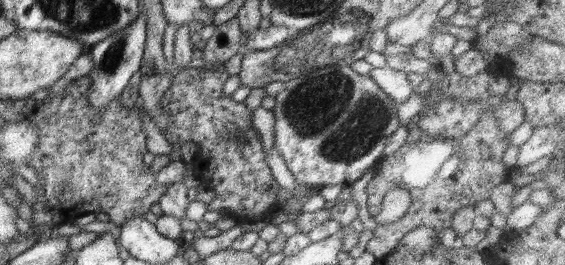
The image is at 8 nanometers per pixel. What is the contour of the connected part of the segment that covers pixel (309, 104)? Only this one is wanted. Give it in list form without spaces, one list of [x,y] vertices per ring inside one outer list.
[[[322,60],[319,64],[307,67],[305,73],[286,82],[285,88],[275,96],[275,106],[272,109],[275,120],[274,145],[279,149],[281,157],[285,159],[289,170],[291,170],[291,173],[295,176],[298,184],[303,184],[304,186],[315,185],[318,189],[328,185],[345,184],[346,186],[350,186],[355,183],[357,179],[361,178],[361,176],[371,168],[371,165],[383,157],[383,149],[385,148],[388,137],[390,137],[392,133],[395,133],[396,129],[401,125],[397,115],[398,106],[399,105],[395,103],[371,77],[355,73],[355,71],[349,67],[349,64],[344,62]]]

